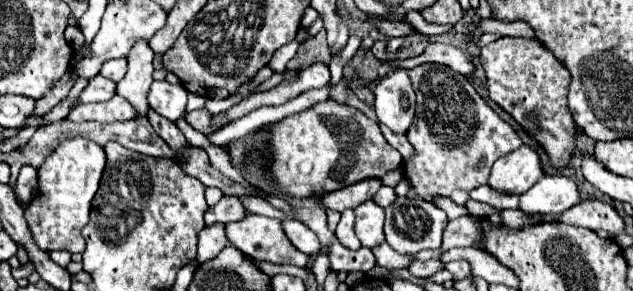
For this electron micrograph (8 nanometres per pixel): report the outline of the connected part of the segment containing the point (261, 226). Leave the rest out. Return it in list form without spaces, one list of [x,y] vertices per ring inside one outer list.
[[[249,215],[249,219],[243,219],[241,223],[227,225],[227,239],[253,259],[297,267],[305,267],[309,261],[307,255],[301,255],[301,251],[289,243],[281,221],[277,219]]]

